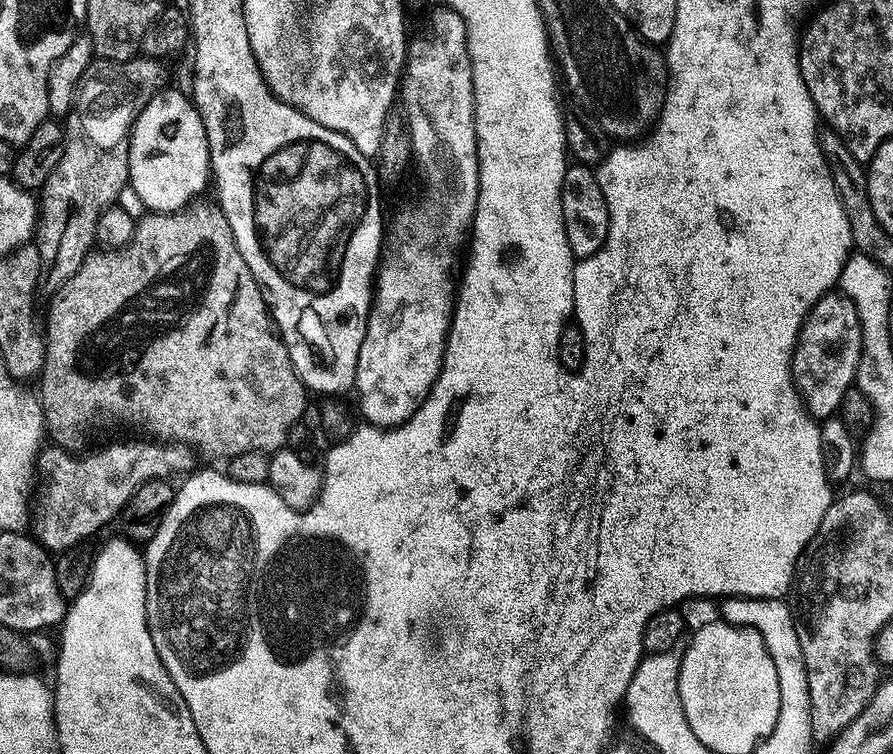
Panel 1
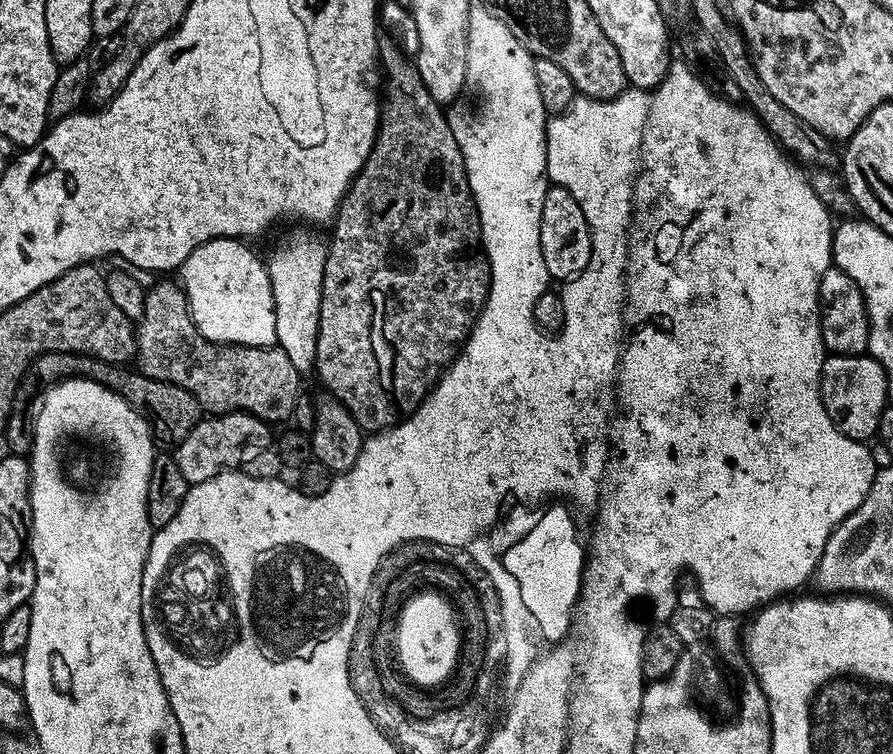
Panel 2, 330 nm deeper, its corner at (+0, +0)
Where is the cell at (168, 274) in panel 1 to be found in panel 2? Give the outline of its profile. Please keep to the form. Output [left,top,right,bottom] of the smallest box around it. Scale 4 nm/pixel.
[135,278,302,422]

